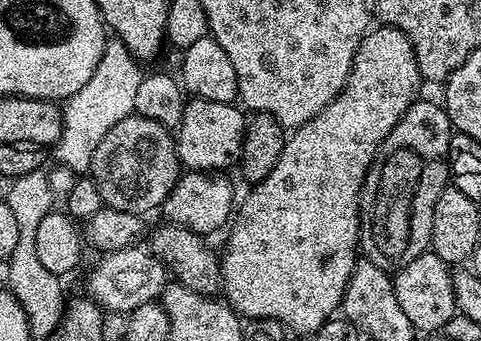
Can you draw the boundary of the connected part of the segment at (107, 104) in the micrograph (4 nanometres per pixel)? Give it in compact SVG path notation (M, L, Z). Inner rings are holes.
M105 40L102 59L98 61L98 67L94 67L94 75L90 75L82 91L68 98L62 109L64 126L54 157L66 168L73 169L73 174L80 175L91 170L94 151L98 151L98 143L106 139L106 131L110 131L114 123L122 123L122 119L135 114L134 98L138 96L138 83L142 76L140 69L141 62L128 50L126 43Z

